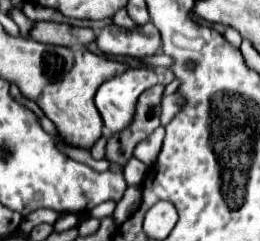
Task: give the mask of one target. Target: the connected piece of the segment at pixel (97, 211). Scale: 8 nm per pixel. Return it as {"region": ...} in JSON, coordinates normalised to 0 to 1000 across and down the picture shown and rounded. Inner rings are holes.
{"region":[[[408,834],[346,871],[342,892],[373,909],[392,909],[408,896],[427,896],[442,859],[446,842],[438,834]]]}

